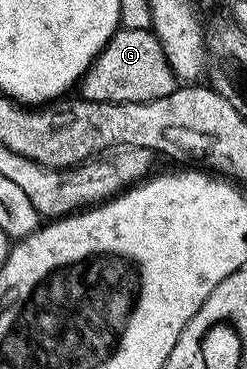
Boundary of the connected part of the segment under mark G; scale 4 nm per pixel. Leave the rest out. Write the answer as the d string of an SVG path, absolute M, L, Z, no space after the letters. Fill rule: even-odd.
M134 26L131 30L126 28L120 28L113 34L108 40L106 47L98 53L98 59L91 64L89 69L86 70L86 74L80 83L80 94L81 97L87 98L89 102L127 102L128 104L140 104L141 102L151 102L152 100L160 100L160 96L168 96L168 92L177 90L180 85L180 79L174 74L174 69L168 64L168 56L164 52L164 48L160 44L160 40L154 34L153 29L145 28L141 30L140 27Z

